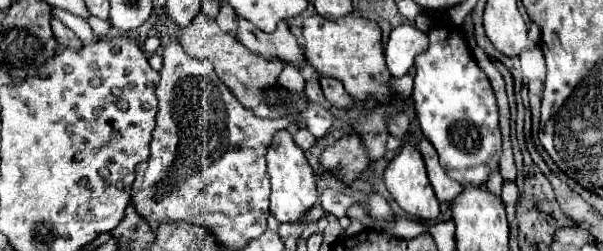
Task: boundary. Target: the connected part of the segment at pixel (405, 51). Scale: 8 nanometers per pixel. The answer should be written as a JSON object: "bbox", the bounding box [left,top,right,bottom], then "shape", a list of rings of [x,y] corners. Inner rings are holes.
{"bbox":[384,24,428,78],"shape":[[[402,24],[392,30],[388,44],[384,48],[386,64],[392,76],[402,78],[414,64],[414,56],[424,52],[428,46],[428,36],[412,24]]]}

